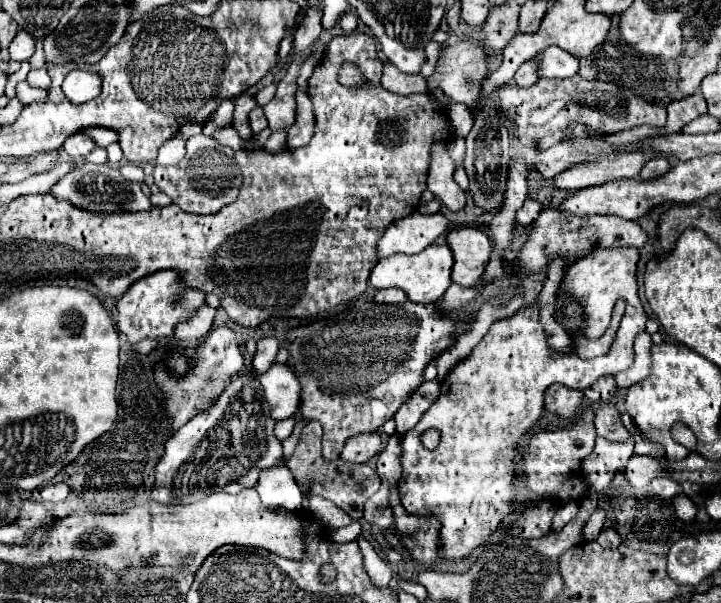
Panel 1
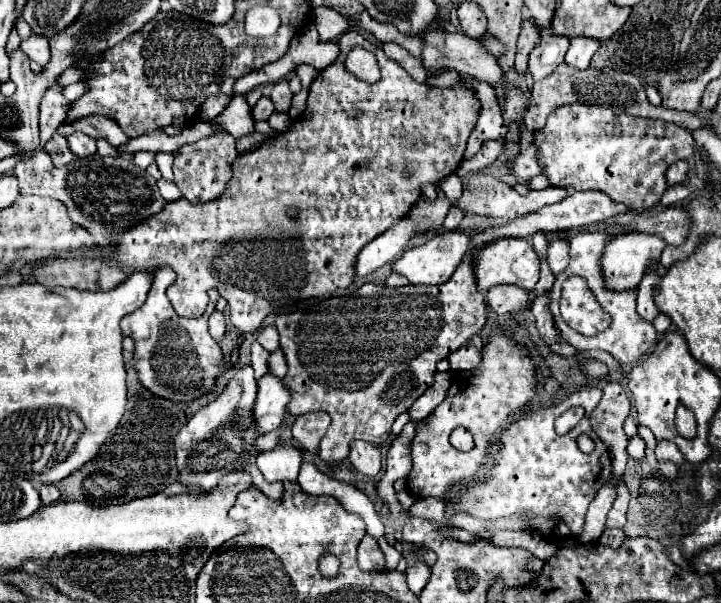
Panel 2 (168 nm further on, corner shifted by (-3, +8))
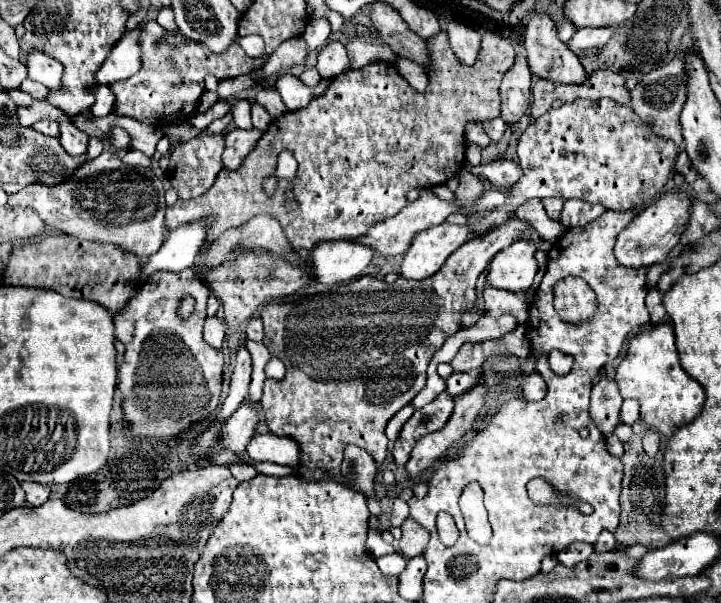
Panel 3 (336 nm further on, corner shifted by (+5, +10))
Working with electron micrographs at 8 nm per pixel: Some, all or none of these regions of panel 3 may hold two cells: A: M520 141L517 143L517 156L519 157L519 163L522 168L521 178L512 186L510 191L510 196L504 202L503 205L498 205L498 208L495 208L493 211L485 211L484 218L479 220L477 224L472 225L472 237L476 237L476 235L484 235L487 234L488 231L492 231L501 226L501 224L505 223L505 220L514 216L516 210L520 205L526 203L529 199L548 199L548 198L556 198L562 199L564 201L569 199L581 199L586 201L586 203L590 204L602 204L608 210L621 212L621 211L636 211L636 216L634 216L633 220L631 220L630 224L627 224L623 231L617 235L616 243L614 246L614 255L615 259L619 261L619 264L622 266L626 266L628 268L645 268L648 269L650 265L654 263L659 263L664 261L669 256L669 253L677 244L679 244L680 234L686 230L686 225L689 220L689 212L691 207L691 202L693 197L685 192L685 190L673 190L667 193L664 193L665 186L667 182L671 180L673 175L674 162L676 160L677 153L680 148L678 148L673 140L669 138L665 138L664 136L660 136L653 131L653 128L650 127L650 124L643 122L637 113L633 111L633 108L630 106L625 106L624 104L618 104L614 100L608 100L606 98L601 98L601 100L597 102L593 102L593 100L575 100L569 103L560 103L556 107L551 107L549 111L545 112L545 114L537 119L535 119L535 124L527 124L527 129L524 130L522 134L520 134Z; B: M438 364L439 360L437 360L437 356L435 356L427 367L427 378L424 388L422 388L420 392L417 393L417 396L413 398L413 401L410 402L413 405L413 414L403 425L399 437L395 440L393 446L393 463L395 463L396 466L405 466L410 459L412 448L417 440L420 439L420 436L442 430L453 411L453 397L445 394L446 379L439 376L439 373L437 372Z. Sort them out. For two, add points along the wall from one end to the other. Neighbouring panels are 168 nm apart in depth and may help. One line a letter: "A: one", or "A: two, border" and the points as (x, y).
A: two, border (663, 194), (650, 204), (637, 212)
B: two, border (444, 394), (440, 394), (429, 403), (414, 410)

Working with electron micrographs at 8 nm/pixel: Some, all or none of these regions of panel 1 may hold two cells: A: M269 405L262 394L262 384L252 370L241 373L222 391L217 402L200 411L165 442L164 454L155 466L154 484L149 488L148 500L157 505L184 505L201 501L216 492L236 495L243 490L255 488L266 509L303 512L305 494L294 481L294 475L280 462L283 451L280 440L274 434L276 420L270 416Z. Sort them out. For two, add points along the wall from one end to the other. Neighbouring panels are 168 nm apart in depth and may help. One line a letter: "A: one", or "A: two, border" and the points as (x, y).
A: two, border (279, 462), (267, 467), (258, 476), (255, 488)

